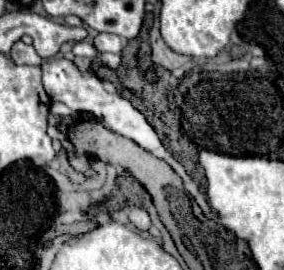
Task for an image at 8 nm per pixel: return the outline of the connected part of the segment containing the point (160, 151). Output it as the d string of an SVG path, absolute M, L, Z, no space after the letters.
M50 59L42 65L42 81L44 81L44 89L50 97L52 103L64 103L68 105L70 109L74 109L76 113L92 113L98 121L102 121L108 129L112 129L114 133L118 135L124 135L128 139L132 139L134 143L138 143L140 147L144 147L146 151L154 153L158 159L164 159L168 165L172 165L174 171L178 171L182 175L182 181L184 181L184 187L188 189L188 193L196 199L196 203L204 209L206 217L212 217L216 219L216 213L212 213L212 209L208 207L208 201L206 201L206 195L200 191L200 187L192 181L192 177L182 169L182 165L172 157L172 153L168 153L160 141L160 137L156 135L156 131L150 127L150 123L146 121L146 117L128 101L124 99L120 93L108 93L103 87L102 79L98 79L93 72L85 71L81 72L76 69L76 65L68 59Z

